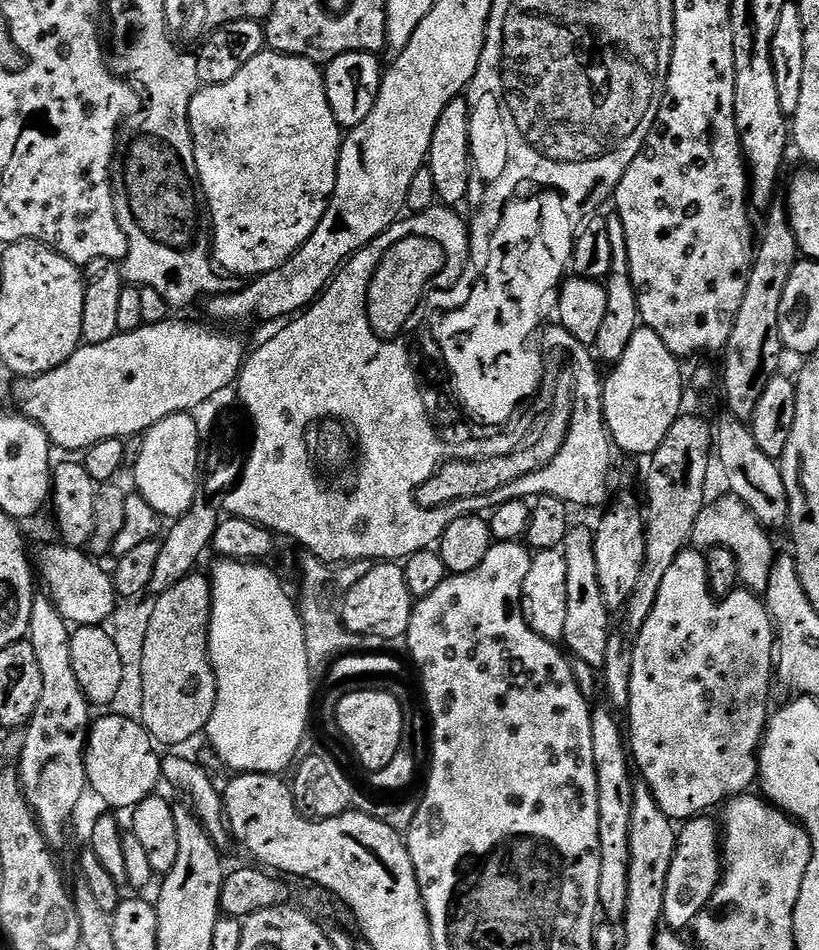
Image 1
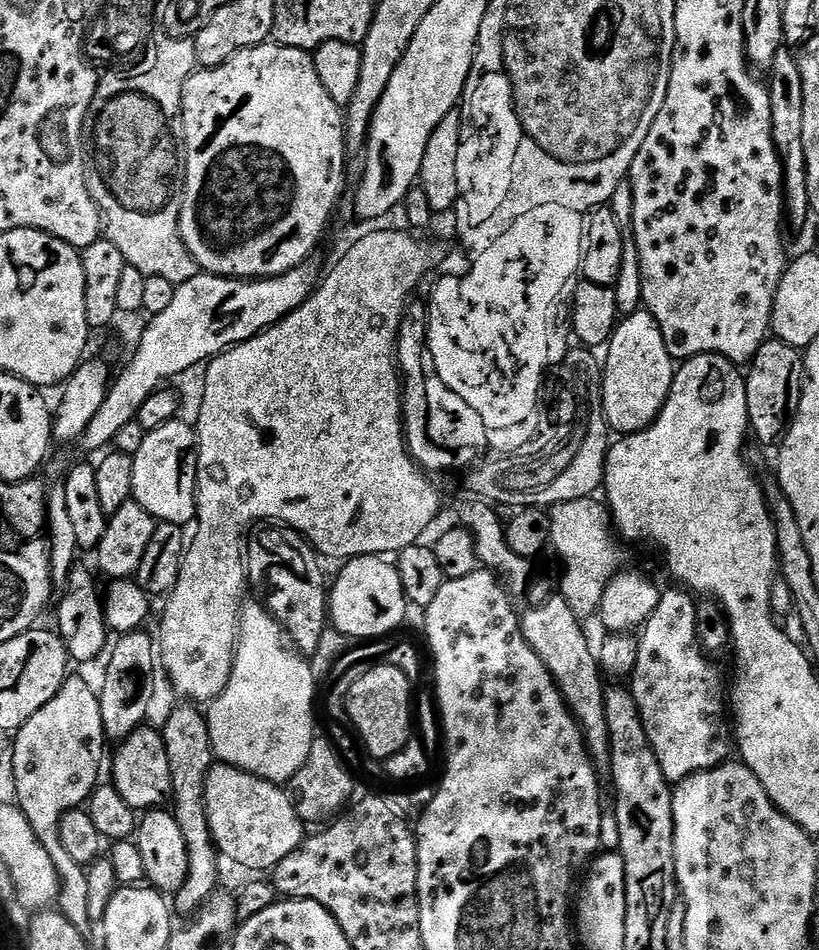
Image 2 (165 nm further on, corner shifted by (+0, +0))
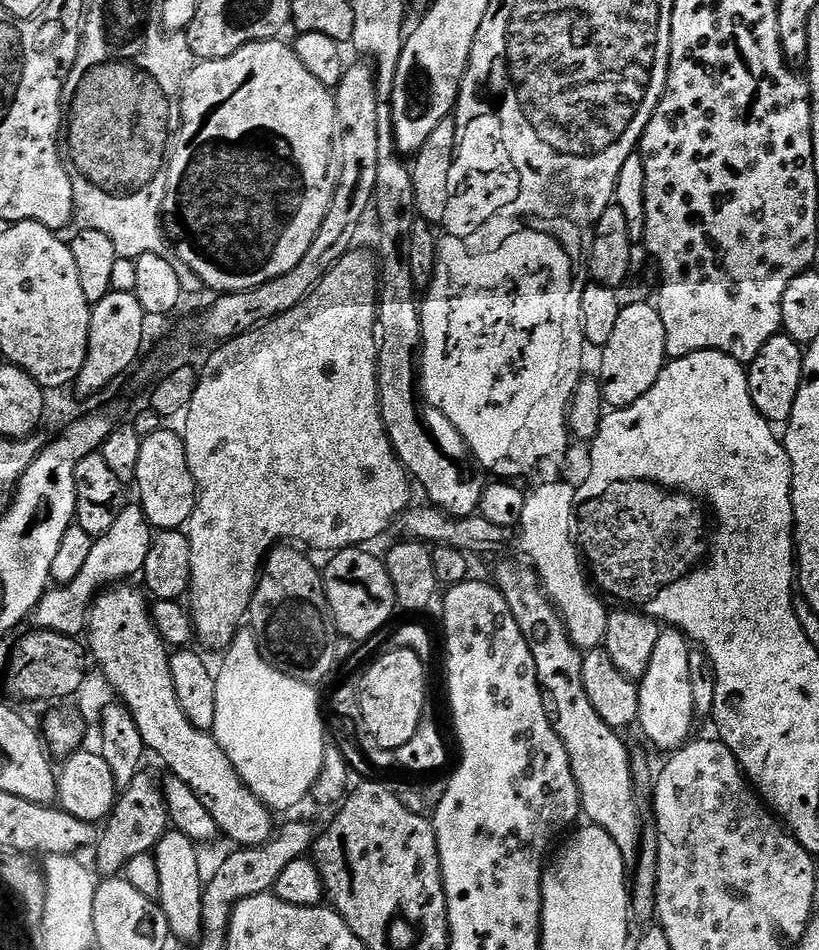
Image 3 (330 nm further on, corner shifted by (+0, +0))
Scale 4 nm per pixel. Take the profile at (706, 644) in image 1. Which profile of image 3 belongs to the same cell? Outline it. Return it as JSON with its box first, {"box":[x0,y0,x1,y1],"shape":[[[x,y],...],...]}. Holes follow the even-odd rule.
{"box":[638,626,698,750],"shape":[[[668,626],[661,631],[646,674],[639,680],[640,705],[638,728],[656,748],[675,750],[693,739],[692,727],[698,723],[694,710],[694,690],[690,690],[690,641],[684,633]]]}

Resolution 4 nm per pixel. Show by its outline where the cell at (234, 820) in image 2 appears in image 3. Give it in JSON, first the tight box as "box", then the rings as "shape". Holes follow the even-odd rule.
{"box":[87,582,274,848],"shape":[[[121,582],[96,597],[88,614],[87,647],[94,660],[96,655],[99,671],[109,680],[113,693],[132,711],[145,749],[151,755],[153,752],[171,775],[182,778],[182,782],[198,794],[202,806],[210,810],[210,818],[214,818],[225,837],[228,835],[233,840],[233,845],[256,848],[274,835],[273,809],[267,808],[245,786],[230,758],[226,758],[218,746],[216,737],[195,728],[190,718],[182,714],[178,694],[174,694],[174,678],[170,678],[170,649],[158,634],[149,601],[144,601],[145,593],[132,586]]]}

